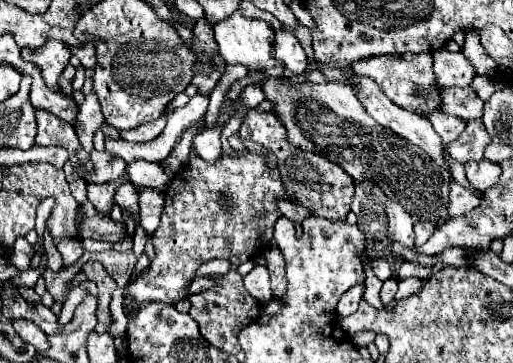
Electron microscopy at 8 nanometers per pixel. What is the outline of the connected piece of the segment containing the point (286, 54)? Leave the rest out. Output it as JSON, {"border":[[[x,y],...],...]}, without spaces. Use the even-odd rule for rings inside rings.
{"border":[[[285,29],[277,31],[273,45],[275,45],[275,59],[283,63],[287,69],[291,69],[295,75],[307,69],[305,51],[291,31],[285,31]]]}

